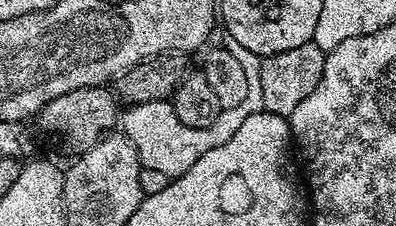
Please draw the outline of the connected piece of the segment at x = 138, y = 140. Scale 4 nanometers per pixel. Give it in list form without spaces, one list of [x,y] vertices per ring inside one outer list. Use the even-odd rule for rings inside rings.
[[[233,45],[231,47],[234,60],[238,60],[238,65],[242,67],[242,72],[246,72],[246,100],[242,100],[240,106],[235,106],[229,110],[220,110],[216,119],[213,120],[206,128],[190,128],[178,120],[173,103],[165,100],[162,102],[147,102],[138,104],[125,109],[122,114],[122,128],[128,135],[128,138],[134,144],[134,148],[140,157],[141,167],[145,170],[158,168],[158,172],[166,172],[168,179],[177,178],[180,174],[185,174],[210,148],[218,148],[226,144],[242,128],[242,120],[251,114],[259,114],[264,109],[262,100],[262,80],[260,79],[261,55],[247,50],[242,54],[242,47]]]

